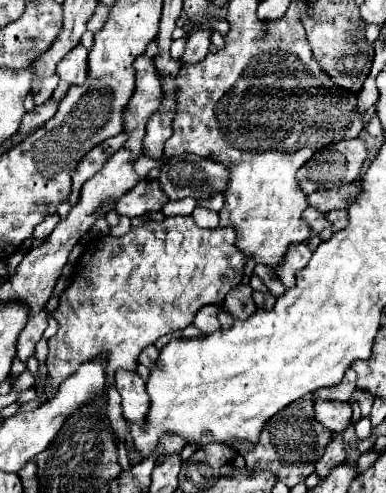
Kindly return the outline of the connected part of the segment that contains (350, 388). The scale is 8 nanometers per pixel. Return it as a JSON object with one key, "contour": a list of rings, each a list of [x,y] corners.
{"contour":[[[352,367],[346,371],[344,375],[344,381],[334,385],[334,387],[324,387],[322,391],[316,391],[314,397],[320,397],[320,399],[332,399],[332,401],[348,401],[354,393],[354,387],[356,387],[356,373],[352,371]]]}

